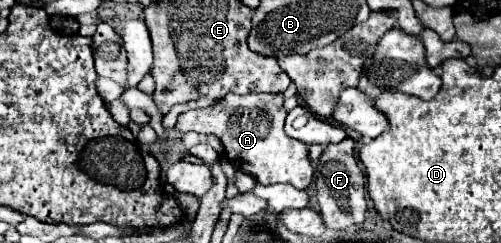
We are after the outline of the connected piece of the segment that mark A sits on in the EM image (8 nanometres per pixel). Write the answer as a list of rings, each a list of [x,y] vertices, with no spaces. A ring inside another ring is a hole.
[[[248,93],[248,95],[226,95],[216,105],[204,109],[190,109],[178,115],[176,131],[188,133],[204,133],[216,135],[224,145],[224,155],[228,161],[248,173],[254,175],[260,183],[290,183],[296,189],[306,189],[312,181],[312,165],[308,159],[308,145],[296,139],[290,139],[284,133],[286,111],[282,107],[282,95],[268,93]]]

